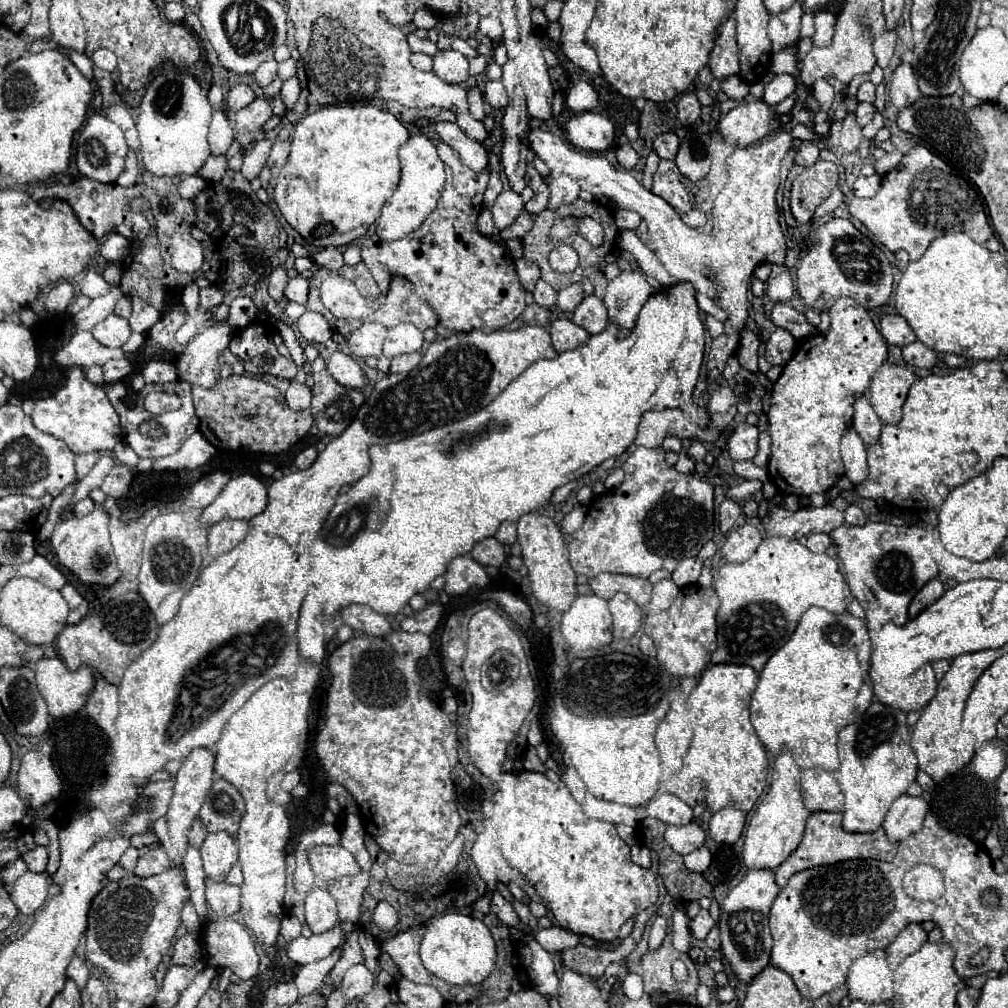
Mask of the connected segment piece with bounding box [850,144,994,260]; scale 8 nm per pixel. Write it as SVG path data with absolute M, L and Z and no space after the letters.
M924 146L912 148L902 162L882 178L882 186L872 198L854 198L850 214L858 218L888 250L906 250L910 260L918 260L930 242L948 232L964 232L974 242L986 244L994 236L984 204L976 188L932 154Z

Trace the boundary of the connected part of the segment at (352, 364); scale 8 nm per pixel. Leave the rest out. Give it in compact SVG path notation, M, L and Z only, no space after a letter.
M334 352L332 354L332 358L328 362L328 372L332 374L332 378L338 384L342 384L346 388L362 390L366 386L366 382L368 382L368 378L366 378L364 370L360 368L360 364L352 356L348 356L344 352Z

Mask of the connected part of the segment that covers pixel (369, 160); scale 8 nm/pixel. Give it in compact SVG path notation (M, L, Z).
M328 106L302 118L292 134L288 164L280 170L274 186L274 200L286 218L310 246L344 246L362 238L378 220L380 208L394 194L400 182L398 148L410 138L406 126L378 106Z

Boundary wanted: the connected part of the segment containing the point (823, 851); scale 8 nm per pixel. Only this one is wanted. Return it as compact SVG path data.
M812 812L806 822L806 834L804 834L800 846L774 870L776 884L780 888L784 888L788 878L794 876L796 872L802 872L806 868L836 864L836 862L844 862L844 860L854 860L854 858L876 858L876 860L890 862L894 858L894 852L896 852L896 844L892 844L888 840L888 836L882 828L878 828L872 834L852 834L842 828L840 812Z

